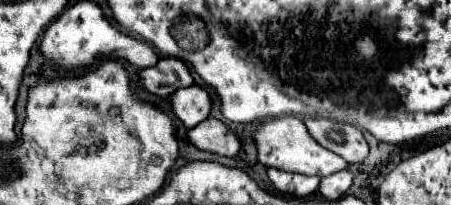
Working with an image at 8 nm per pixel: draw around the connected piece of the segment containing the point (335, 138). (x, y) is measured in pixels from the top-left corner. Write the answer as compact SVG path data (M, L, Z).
M306 119L304 123L322 147L344 157L348 163L362 163L370 153L364 131L354 125L332 119Z

